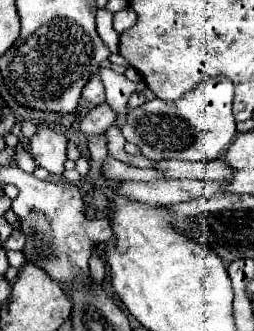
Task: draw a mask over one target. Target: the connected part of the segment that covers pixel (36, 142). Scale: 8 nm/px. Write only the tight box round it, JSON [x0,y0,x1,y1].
[30,125,66,175]

